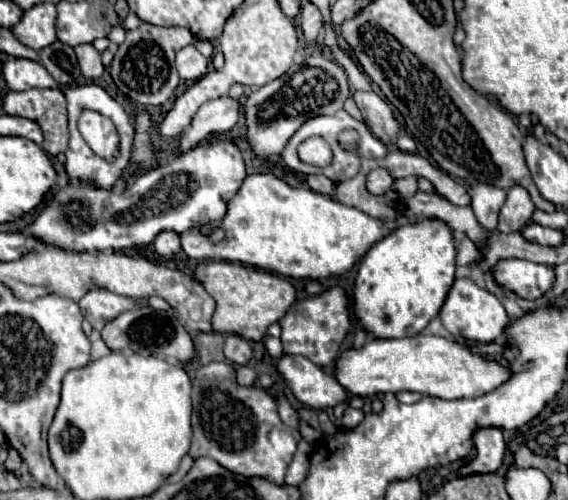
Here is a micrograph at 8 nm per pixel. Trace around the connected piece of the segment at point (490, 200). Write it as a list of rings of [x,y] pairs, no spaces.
[[[470,183],[470,197],[472,197],[472,209],[478,219],[478,223],[488,231],[498,231],[498,213],[506,199],[506,193],[498,187],[482,185],[482,183]]]

